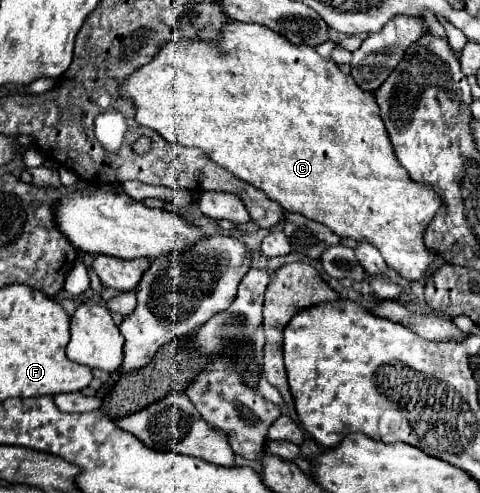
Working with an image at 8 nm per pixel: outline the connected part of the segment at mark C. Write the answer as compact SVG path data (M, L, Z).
M231 22L223 28L219 44L169 42L149 64L123 82L121 96L135 102L135 120L141 126L161 132L173 144L201 148L233 176L279 202L283 210L321 222L341 238L371 242L405 280L421 280L439 258L435 250L427 250L423 234L443 206L441 198L431 192L429 184L411 180L395 158L375 96L361 90L349 74L343 74L333 60L321 58L313 48L295 46L261 24Z

